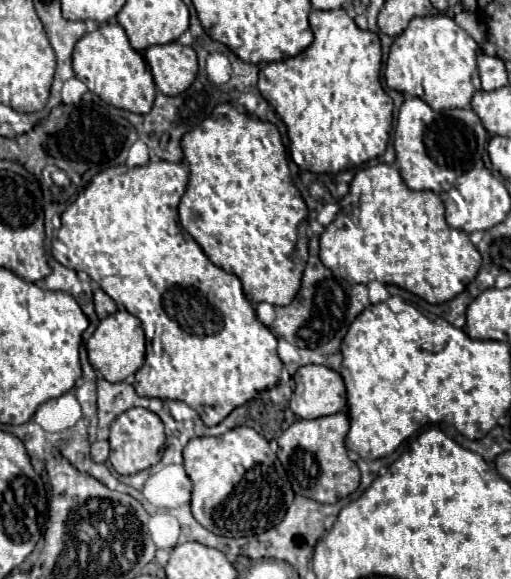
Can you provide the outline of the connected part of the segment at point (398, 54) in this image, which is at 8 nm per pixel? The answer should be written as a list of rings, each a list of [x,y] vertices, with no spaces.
[[[423,16],[413,18],[403,34],[393,40],[385,82],[389,88],[405,96],[425,100],[433,110],[463,108],[471,102],[473,94],[481,90],[477,74],[477,42],[459,28],[449,16]]]

